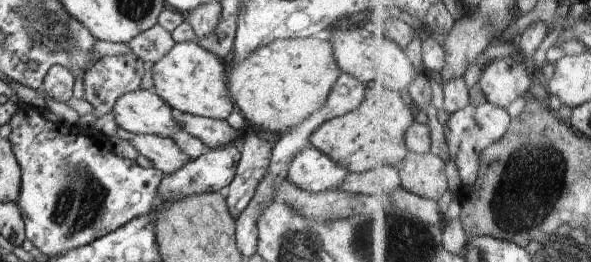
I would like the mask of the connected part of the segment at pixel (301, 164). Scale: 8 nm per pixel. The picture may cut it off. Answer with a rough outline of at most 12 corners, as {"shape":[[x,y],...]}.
{"shape":[[310,145],[293,158],[286,179],[303,191],[324,194],[349,174]]}

